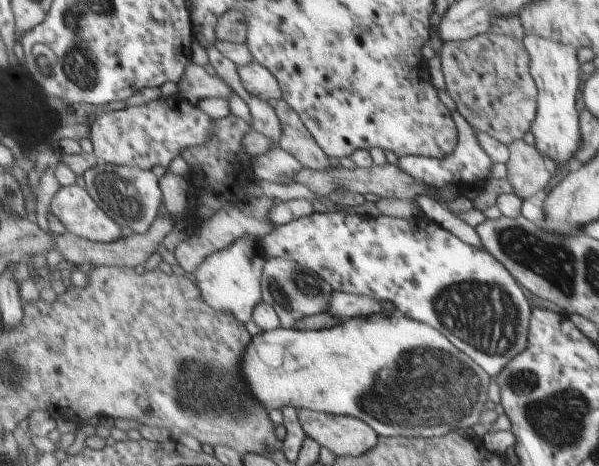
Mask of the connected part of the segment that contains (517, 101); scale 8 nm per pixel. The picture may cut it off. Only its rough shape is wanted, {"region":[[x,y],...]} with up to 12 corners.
{"region":[[491,29],[445,43],[447,90],[508,146],[532,131],[540,87],[524,40]]}

